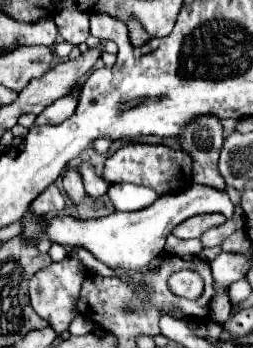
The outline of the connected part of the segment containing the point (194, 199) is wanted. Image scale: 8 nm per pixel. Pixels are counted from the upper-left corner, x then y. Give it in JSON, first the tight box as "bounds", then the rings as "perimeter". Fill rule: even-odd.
{"bounds":[23,183,235,271],"perimeter":[[[191,183],[189,187],[185,187],[181,191],[157,197],[157,201],[143,211],[133,211],[133,213],[115,211],[111,215],[105,215],[99,219],[89,219],[89,221],[81,221],[81,219],[73,219],[73,217],[55,217],[49,225],[47,223],[39,225],[35,219],[23,217],[23,223],[25,223],[23,233],[27,235],[27,239],[33,237],[35,243],[39,241],[41,233],[47,233],[53,243],[71,245],[71,247],[85,247],[101,263],[105,263],[111,269],[121,267],[121,269],[137,271],[137,269],[149,267],[149,263],[163,251],[165,239],[169,237],[169,233],[179,223],[189,219],[191,215],[223,213],[227,219],[231,219],[233,209],[235,207],[229,201],[229,195],[225,191],[219,191],[219,189],[207,187],[207,185],[199,185],[199,183]]]}

